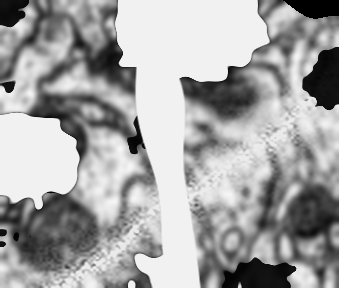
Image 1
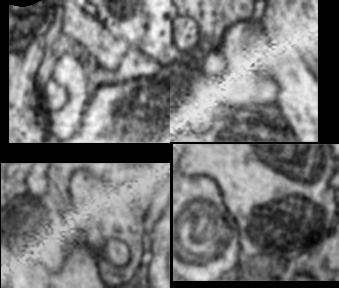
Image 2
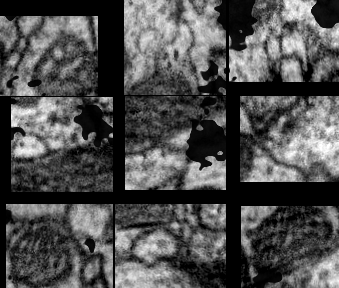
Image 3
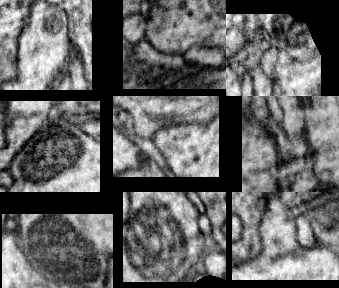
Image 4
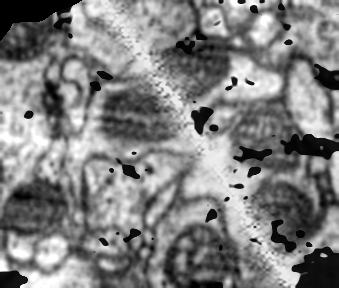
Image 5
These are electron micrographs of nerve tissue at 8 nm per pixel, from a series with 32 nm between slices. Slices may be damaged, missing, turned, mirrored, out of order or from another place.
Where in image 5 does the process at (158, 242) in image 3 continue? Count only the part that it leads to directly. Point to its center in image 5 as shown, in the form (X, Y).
(51, 250)

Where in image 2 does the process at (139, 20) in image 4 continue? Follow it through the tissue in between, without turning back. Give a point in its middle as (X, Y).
(185, 31)

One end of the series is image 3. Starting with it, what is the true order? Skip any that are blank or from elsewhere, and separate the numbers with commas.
3, 5, 2, 1, 4

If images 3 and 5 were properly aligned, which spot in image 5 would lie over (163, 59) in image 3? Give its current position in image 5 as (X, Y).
(40, 169)

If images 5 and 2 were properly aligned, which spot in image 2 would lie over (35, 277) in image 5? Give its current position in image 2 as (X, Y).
(38, 278)

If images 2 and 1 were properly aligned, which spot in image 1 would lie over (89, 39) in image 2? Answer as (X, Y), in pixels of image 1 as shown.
(282, 24)

